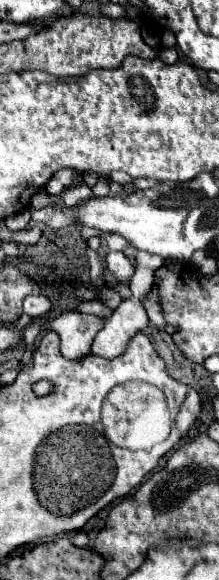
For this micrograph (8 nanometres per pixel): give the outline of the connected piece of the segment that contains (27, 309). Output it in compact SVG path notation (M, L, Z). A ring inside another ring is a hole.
M46 295L40 297L26 297L26 305L24 305L24 313L30 317L38 317L50 311L50 301Z

